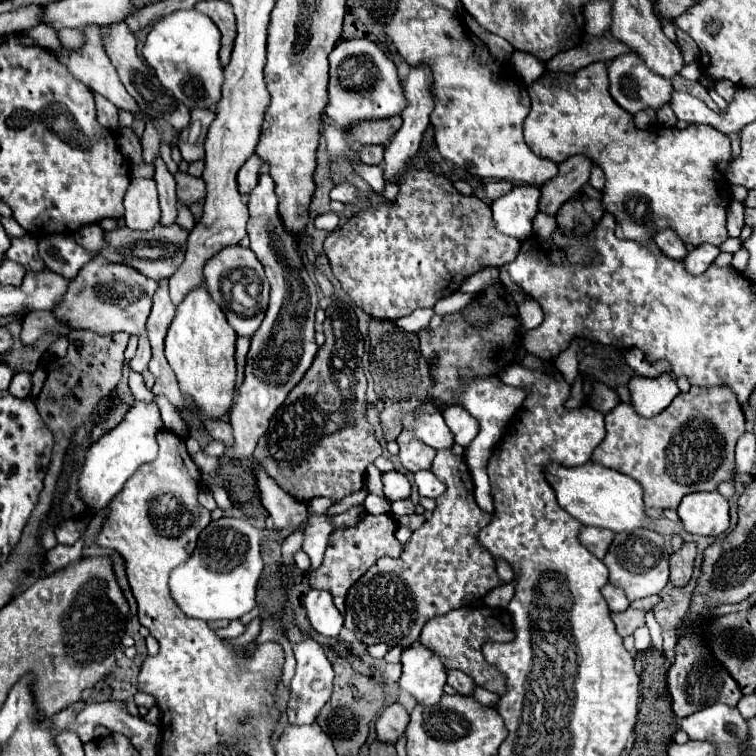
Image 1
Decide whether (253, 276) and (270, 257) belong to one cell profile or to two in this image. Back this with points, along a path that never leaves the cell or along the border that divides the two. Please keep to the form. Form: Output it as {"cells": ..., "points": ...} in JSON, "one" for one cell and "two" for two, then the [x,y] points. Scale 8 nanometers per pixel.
{"cells":"two","points":[[248,247],[251,248],[251,251],[255,253],[256,258],[263,265],[265,277],[267,277],[268,286],[270,286],[270,299],[265,314]]}

